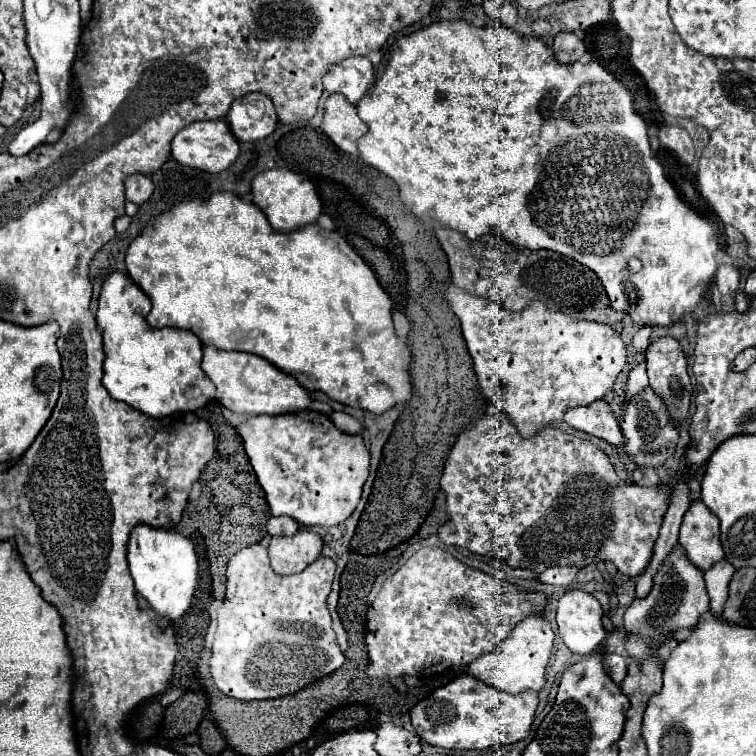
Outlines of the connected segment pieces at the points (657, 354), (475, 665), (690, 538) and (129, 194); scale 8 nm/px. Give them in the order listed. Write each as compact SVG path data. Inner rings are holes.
M670 335L658 337L646 349L646 365L648 365L650 385L656 391L656 395L660 395L664 399L664 403L668 405L670 419L676 421L676 423L682 423L686 419L686 415L688 415L690 397L692 397L692 385L690 385L686 357L684 357L684 351L682 351L680 343L674 337L670 337Z
M532 613L528 619L522 619L508 639L504 639L492 653L484 653L476 661L468 665L468 673L476 679L494 685L506 693L522 693L522 691L542 691L546 685L546 665L550 661L554 647L554 631L550 623L546 623L544 613Z
M694 501L684 513L680 545L688 551L688 559L700 567L700 571L708 571L724 557L720 545L720 521L702 501Z
M130 175L126 179L126 199L136 205L142 205L144 201L148 201L152 191L154 191L152 181L146 175Z

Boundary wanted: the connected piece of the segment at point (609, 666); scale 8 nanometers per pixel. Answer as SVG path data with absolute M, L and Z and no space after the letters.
M606 653L604 655L604 671L610 675L610 679L614 683L622 683L624 677L626 677L626 665L628 665L628 659L622 657L622 655L610 655Z

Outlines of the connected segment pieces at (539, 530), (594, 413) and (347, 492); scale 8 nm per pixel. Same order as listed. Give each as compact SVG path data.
M496 413L496 415L485 414L468 430L464 431L458 441L454 443L446 465L444 465L444 475L440 479L440 489L446 493L446 511L448 511L448 523L438 531L438 539L442 541L442 545L446 547L464 547L472 553L478 555L488 555L488 557L496 557L504 563L508 563L510 567L520 567L520 569L530 569L534 573L542 573L548 567L564 567L564 565L574 565L578 569L584 569L590 563L596 561L612 561L620 573L624 573L626 577L636 577L644 571L644 567L650 563L650 557L654 553L654 543L658 539L658 531L662 525L662 519L670 507L670 497L672 497L672 485L656 485L656 487L638 487L638 485L626 485L616 471L612 469L612 463L608 461L606 453L600 451L596 445L592 445L590 441L576 437L576 435L568 435L562 433L558 429L546 429L540 431L538 437L534 439L522 439L516 431L516 427L510 423L510 419L504 413Z
M602 399L594 401L592 405L586 405L586 407L570 409L564 415L564 421L574 429L580 429L588 435L608 441L612 447L620 447L624 443L620 423L614 419L610 405Z
M306 411L308 421L304 421L302 415L304 413L278 415L278 417L276 415L248 417L244 423L238 425L238 433L244 441L244 449L258 477L258 483L266 493L266 501L270 505L272 515L288 515L298 523L302 523L304 527L314 527L314 525L332 527L346 521L356 509L362 495L362 485L368 477L370 453L364 447L362 437L338 431L328 417L326 419L316 417L316 413Z

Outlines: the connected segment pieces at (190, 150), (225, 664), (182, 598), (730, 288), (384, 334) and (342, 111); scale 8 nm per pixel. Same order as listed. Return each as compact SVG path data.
M224 119L196 121L196 123L184 127L182 131L178 131L176 137L172 139L172 157L184 167L206 171L206 173L220 173L220 171L228 169L236 161L238 153L240 153L240 143L232 135L232 131Z
M260 543L238 551L228 561L228 589L222 607L218 609L218 631L212 645L210 673L218 689L240 701L274 699L296 693L306 685L334 673L344 663L344 653L336 643L332 619L326 607L326 597L334 579L336 563L330 557L320 555L302 573L282 577L276 575L268 561L268 551Z
M138 525L130 533L126 557L136 591L150 603L150 607L168 619L182 617L190 607L198 585L198 557L192 541L174 529Z
M720 265L718 271L716 271L716 277L714 277L714 281L716 281L716 285L718 285L718 289L720 289L722 295L736 293L738 279L740 279L738 269L732 267L732 265Z
M214 193L208 199L192 199L184 201L170 211L158 215L146 229L130 243L126 253L126 269L132 281L150 297L152 311L148 313L148 323L152 327L180 327L192 331L204 345L214 345L218 349L232 349L232 351L246 351L258 357L264 357L274 367L282 369L282 373L292 375L300 387L306 391L322 391L332 401L342 405L358 407L362 411L370 411L380 415L396 405L404 405L412 399L412 383L410 383L410 351L404 339L394 333L392 323L392 301L386 291L378 285L370 267L356 255L356 263L340 249L340 245L332 239L332 233L324 233L318 225L306 225L292 233L278 233L266 221L266 215L254 207L254 203L242 201L234 193Z
M330 95L324 105L322 131L338 149L356 157L356 141L366 133L366 123L358 117L356 105L352 105L344 95Z

